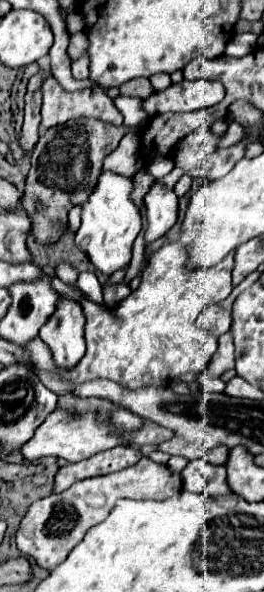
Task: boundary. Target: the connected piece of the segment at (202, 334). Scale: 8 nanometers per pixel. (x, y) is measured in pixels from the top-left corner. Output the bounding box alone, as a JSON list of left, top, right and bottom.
[26,241,234,389]

